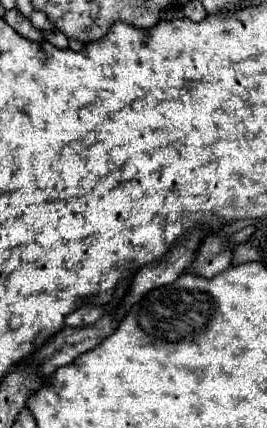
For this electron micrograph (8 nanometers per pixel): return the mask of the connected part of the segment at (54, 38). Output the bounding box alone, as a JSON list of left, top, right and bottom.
[44,30,68,48]

